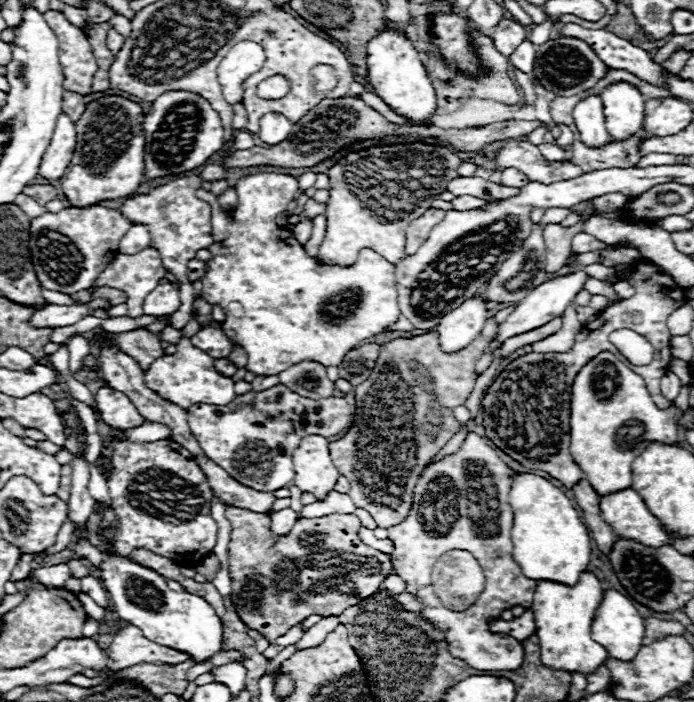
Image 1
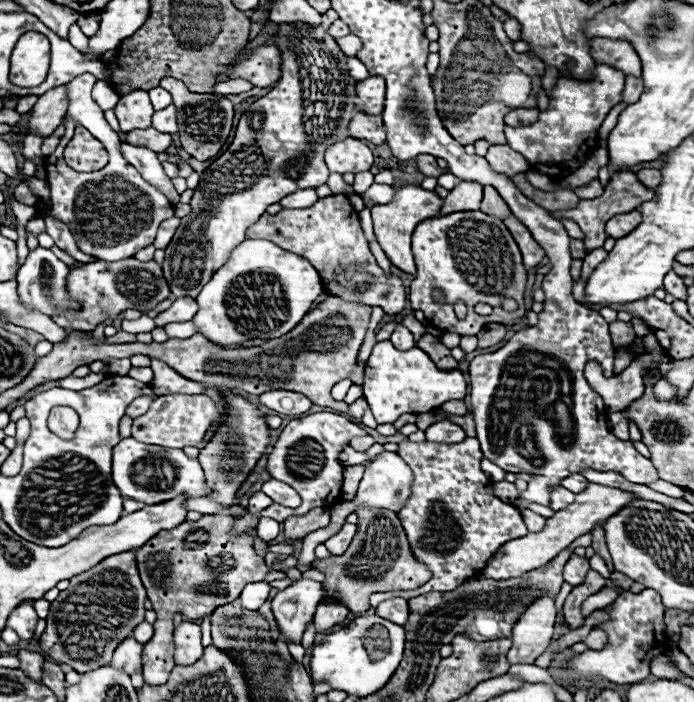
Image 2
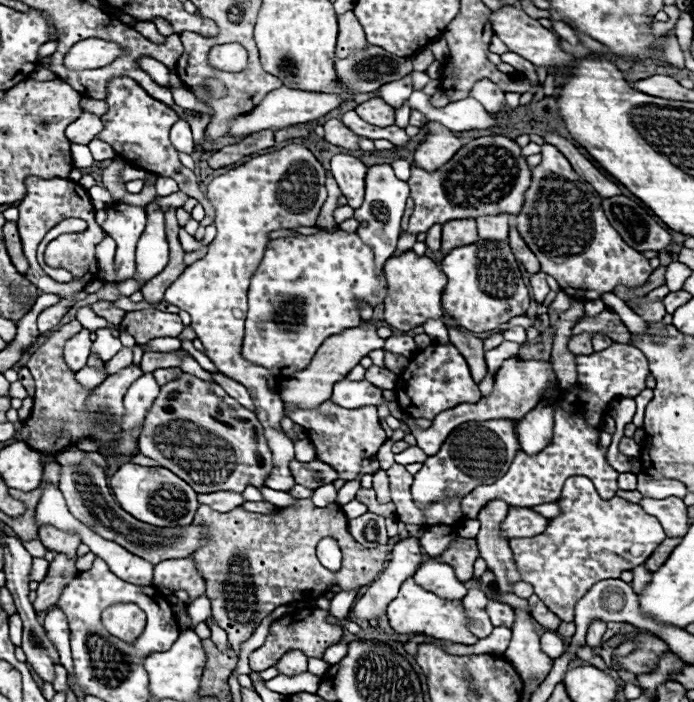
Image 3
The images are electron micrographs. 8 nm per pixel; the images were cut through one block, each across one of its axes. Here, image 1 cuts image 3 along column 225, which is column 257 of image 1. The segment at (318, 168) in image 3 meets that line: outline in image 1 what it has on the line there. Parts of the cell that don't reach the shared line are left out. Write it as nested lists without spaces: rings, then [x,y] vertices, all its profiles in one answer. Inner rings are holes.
[[[272,172],[250,174],[240,178],[236,184],[238,206],[234,210],[222,210],[212,192],[206,192],[204,188],[196,190],[196,196],[208,202],[212,208],[210,222],[214,228],[214,244],[210,248],[214,258],[208,262],[210,268],[202,278],[202,298],[208,304],[218,304],[224,310],[224,332],[246,350],[246,370],[254,372],[256,376],[278,374],[304,360],[320,362],[326,368],[338,366],[348,350],[356,348],[364,338],[382,332],[384,326],[396,322],[400,316],[394,264],[366,248],[360,252],[354,266],[326,266],[320,264],[318,258],[310,258],[290,230],[276,226],[274,218],[294,200],[296,190],[298,180],[292,176]]]

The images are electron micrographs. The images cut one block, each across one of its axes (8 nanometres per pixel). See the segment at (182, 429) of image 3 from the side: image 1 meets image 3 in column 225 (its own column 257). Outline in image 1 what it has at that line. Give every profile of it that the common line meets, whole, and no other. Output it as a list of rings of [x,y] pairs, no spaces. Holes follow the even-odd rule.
[[[276,384],[262,392],[250,390],[244,396],[236,396],[228,406],[194,404],[186,412],[192,436],[196,436],[202,452],[214,464],[248,488],[274,492],[288,486],[294,478],[292,454],[300,446],[300,438],[318,434],[334,440],[346,434],[348,426],[352,426],[356,408],[338,396],[308,400],[296,396],[296,392],[288,392],[284,384]]]

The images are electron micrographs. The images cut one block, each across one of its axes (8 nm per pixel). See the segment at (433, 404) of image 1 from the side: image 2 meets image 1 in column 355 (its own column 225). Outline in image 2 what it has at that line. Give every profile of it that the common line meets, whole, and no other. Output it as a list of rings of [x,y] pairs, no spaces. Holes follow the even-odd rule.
[[[226,390],[226,400],[228,400],[228,414],[218,426],[216,436],[212,436],[206,448],[200,450],[198,460],[204,468],[206,484],[214,490],[208,498],[216,498],[222,504],[232,504],[236,498],[238,486],[246,480],[250,470],[256,466],[256,462],[264,454],[264,448],[270,442],[270,428],[266,426],[264,416],[256,404],[248,402],[242,396],[232,394],[230,390]],[[230,430],[232,430],[232,436],[230,436]]]

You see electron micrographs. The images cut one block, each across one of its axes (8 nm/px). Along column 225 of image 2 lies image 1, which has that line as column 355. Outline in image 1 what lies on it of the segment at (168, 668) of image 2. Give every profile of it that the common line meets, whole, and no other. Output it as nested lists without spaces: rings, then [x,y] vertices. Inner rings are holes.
[[[226,506],[226,518],[232,524],[232,540],[228,544],[228,564],[232,576],[232,602],[236,612],[248,628],[262,632],[270,642],[286,634],[292,626],[300,624],[310,614],[330,616],[322,618],[296,642],[298,650],[318,644],[326,634],[338,626],[338,618],[346,608],[358,604],[360,600],[376,594],[386,576],[392,574],[394,566],[388,554],[366,546],[360,536],[360,520],[354,514],[328,514],[322,518],[300,518],[288,536],[272,536],[268,530],[268,514],[258,514],[246,508]]]

